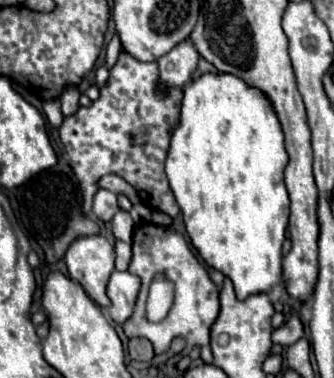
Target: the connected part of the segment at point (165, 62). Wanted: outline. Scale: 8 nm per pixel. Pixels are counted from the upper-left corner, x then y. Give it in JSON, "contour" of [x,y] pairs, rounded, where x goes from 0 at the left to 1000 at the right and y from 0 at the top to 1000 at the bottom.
{"contour":[[[548,106],[542,116],[530,116],[506,143],[470,159],[476,228],[488,238],[548,233],[572,212],[572,196],[590,180],[590,159],[596,159],[596,143],[566,106]]]}

